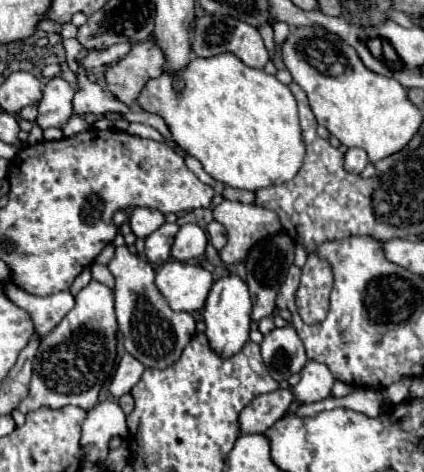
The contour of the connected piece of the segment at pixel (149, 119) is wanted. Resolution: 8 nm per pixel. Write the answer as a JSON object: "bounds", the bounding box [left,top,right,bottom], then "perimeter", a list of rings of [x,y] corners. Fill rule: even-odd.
{"bounds":[122,109,171,138],"perimeter":[[[136,109],[130,111],[128,114],[123,115],[122,118],[124,120],[127,120],[129,123],[140,122],[146,125],[151,125],[152,127],[156,128],[163,135],[164,138],[171,138],[171,133],[164,120],[156,114]]]}

